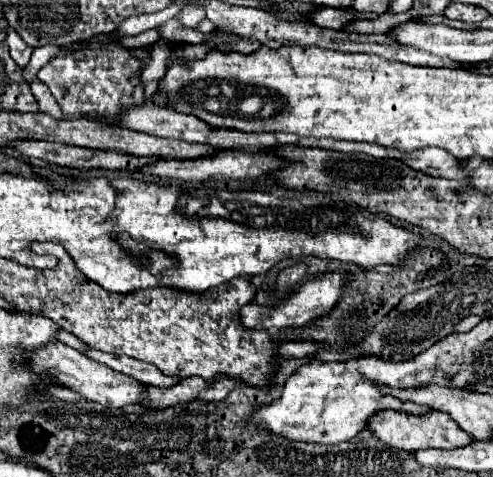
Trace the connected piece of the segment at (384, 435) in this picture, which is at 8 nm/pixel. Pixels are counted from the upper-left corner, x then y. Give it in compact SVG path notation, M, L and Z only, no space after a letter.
M384 410L378 412L372 420L370 420L370 430L374 430L374 434L378 434L378 438L382 442L386 442L388 446L394 446L398 450L408 450L408 452L416 452L416 450L424 450L424 448L462 448L474 442L474 438L470 438L470 434L466 434L446 412L436 412L432 410L430 414L424 416L414 416L414 414L406 414L406 412L396 412L396 410Z

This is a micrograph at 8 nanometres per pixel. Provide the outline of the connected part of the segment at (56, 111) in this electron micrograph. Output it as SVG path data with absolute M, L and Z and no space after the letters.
M34 80L34 82L30 84L30 88L32 88L32 94L34 94L34 98L36 98L36 102L38 102L38 108L40 108L42 112L46 112L46 114L50 114L50 116L54 116L54 118L62 118L60 106L56 104L54 96L50 94L50 90L48 90L40 80Z

